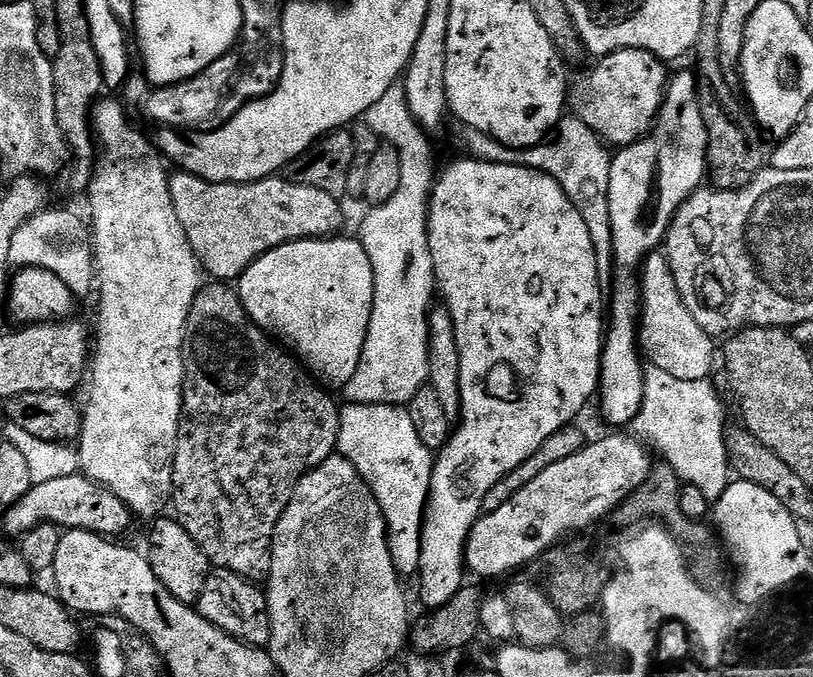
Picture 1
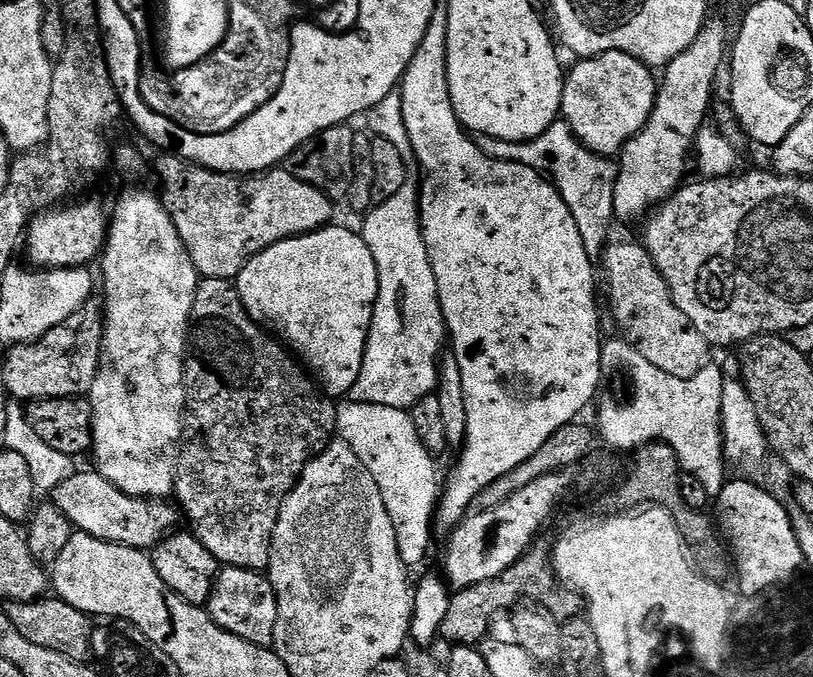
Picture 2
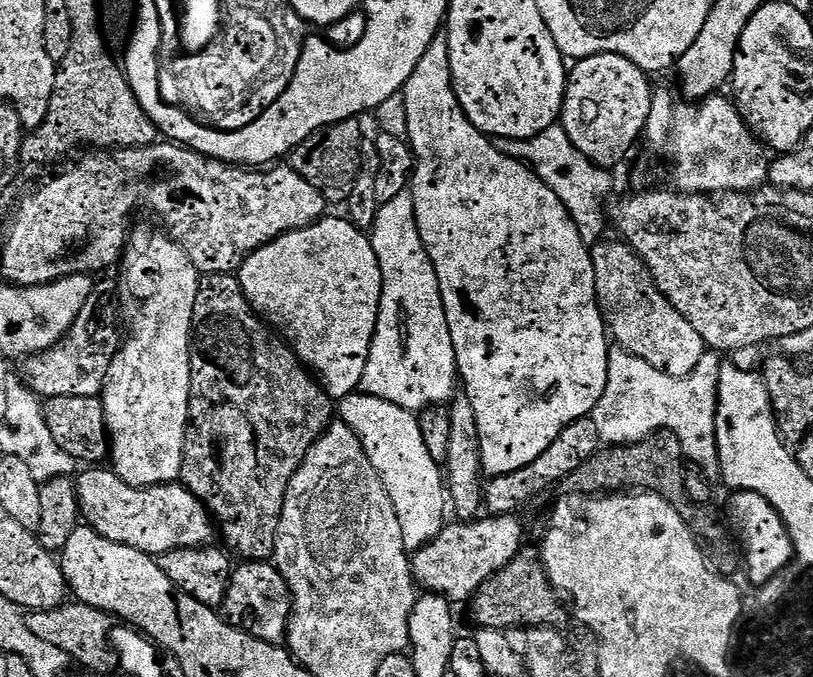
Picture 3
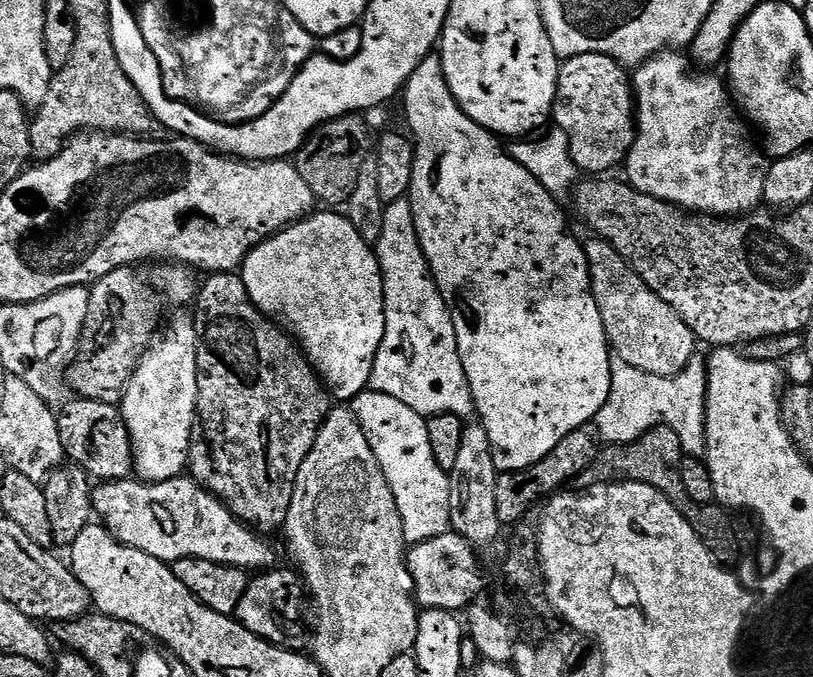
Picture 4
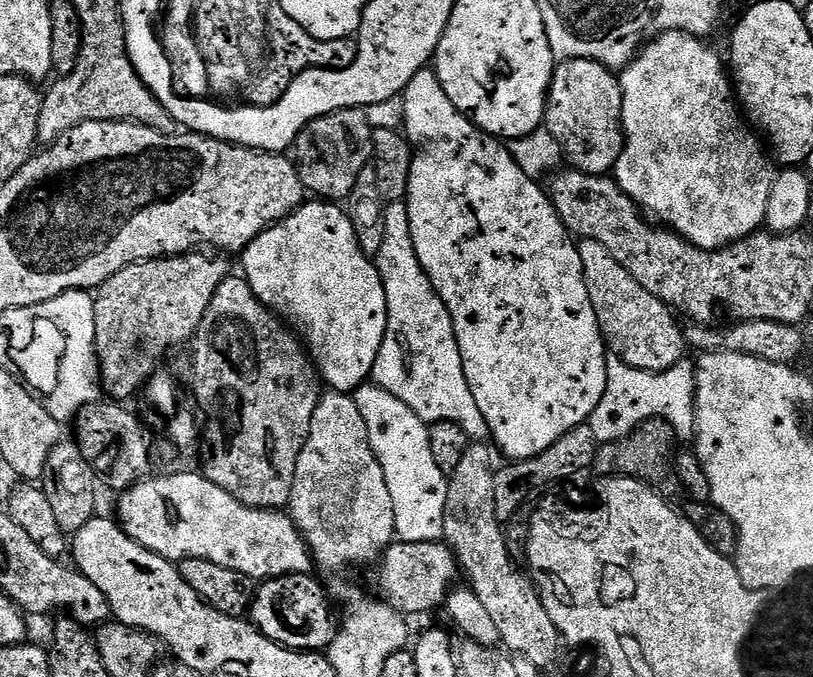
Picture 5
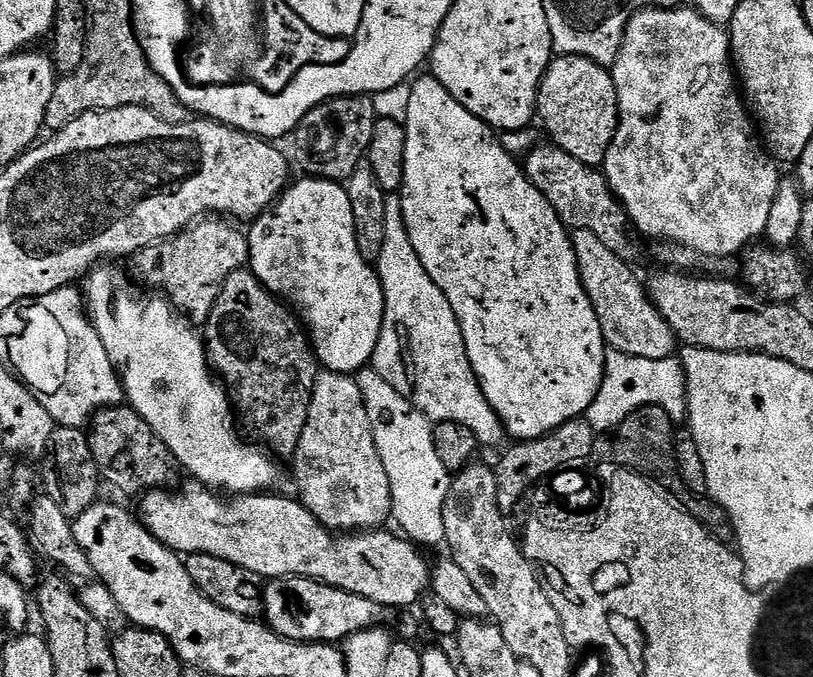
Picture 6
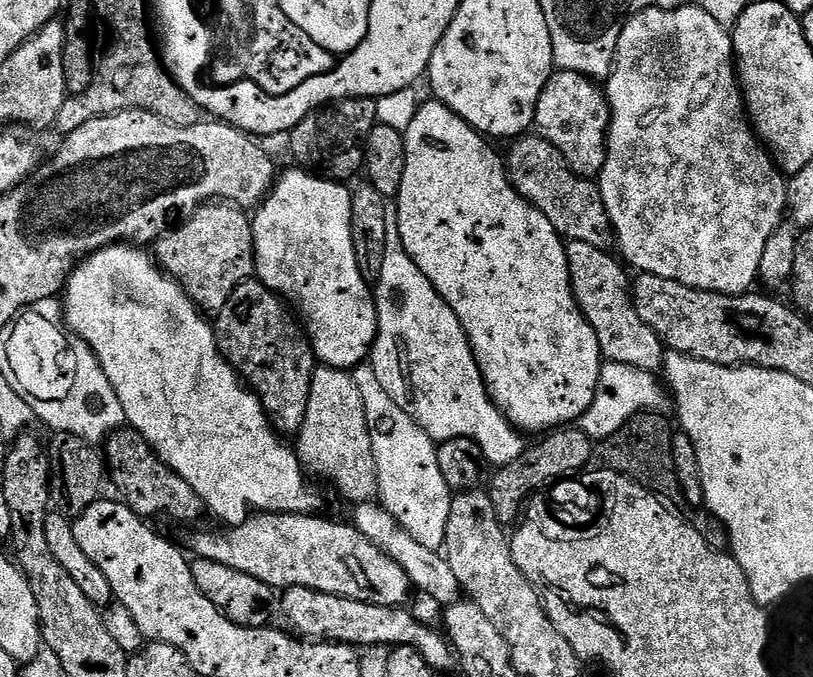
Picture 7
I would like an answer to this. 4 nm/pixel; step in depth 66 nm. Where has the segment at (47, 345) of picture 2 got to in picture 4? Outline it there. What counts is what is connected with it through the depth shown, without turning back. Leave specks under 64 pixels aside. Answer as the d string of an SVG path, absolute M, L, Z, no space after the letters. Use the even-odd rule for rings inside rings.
M132 266L110 270L110 274L106 274L101 280L91 285L92 297L90 310L84 323L82 351L70 365L70 380L72 376L73 386L80 391L77 393L85 400L119 405L137 362L157 335L156 327L159 326L160 315L164 312L164 300L148 285L147 278L139 276L136 271L137 269Z

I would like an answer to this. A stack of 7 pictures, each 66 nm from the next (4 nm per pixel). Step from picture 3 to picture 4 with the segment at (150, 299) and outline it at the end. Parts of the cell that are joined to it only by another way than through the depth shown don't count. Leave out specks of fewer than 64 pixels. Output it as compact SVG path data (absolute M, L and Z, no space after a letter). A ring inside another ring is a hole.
M195 323L176 324L160 339L153 339L144 351L118 405L128 428L135 475L145 482L185 475L201 403Z

